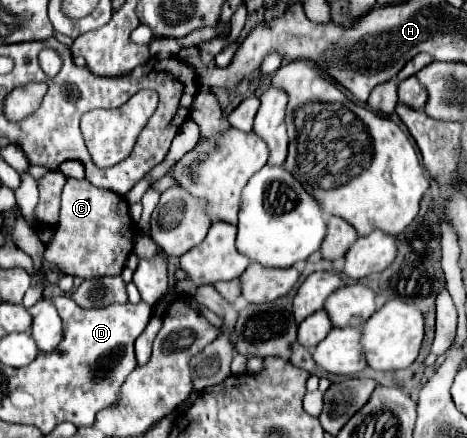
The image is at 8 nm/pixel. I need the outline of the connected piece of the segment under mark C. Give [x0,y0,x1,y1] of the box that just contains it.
[43,179,135,279]

